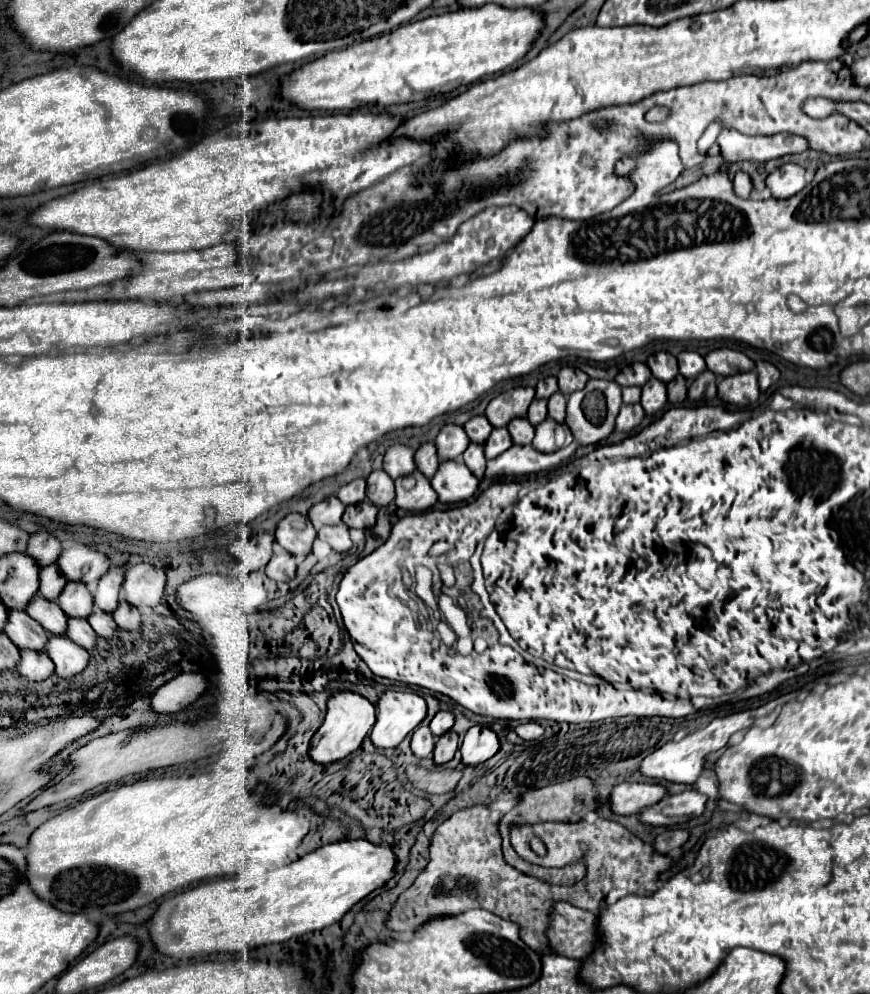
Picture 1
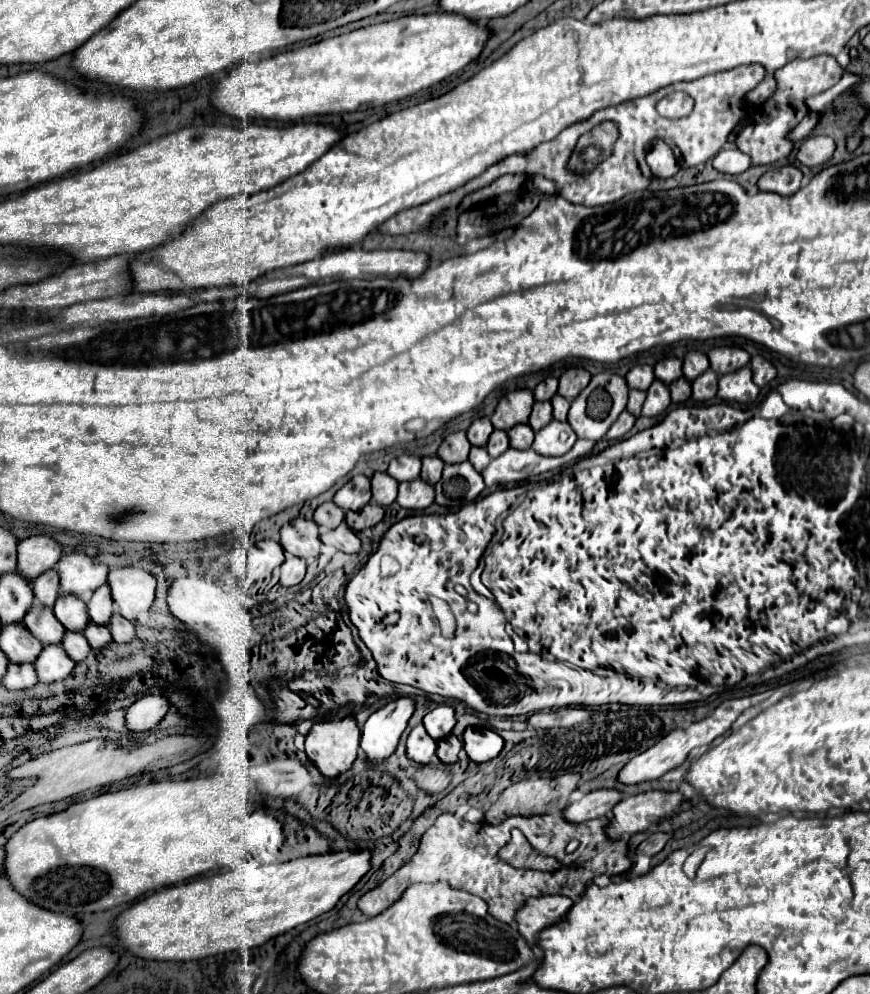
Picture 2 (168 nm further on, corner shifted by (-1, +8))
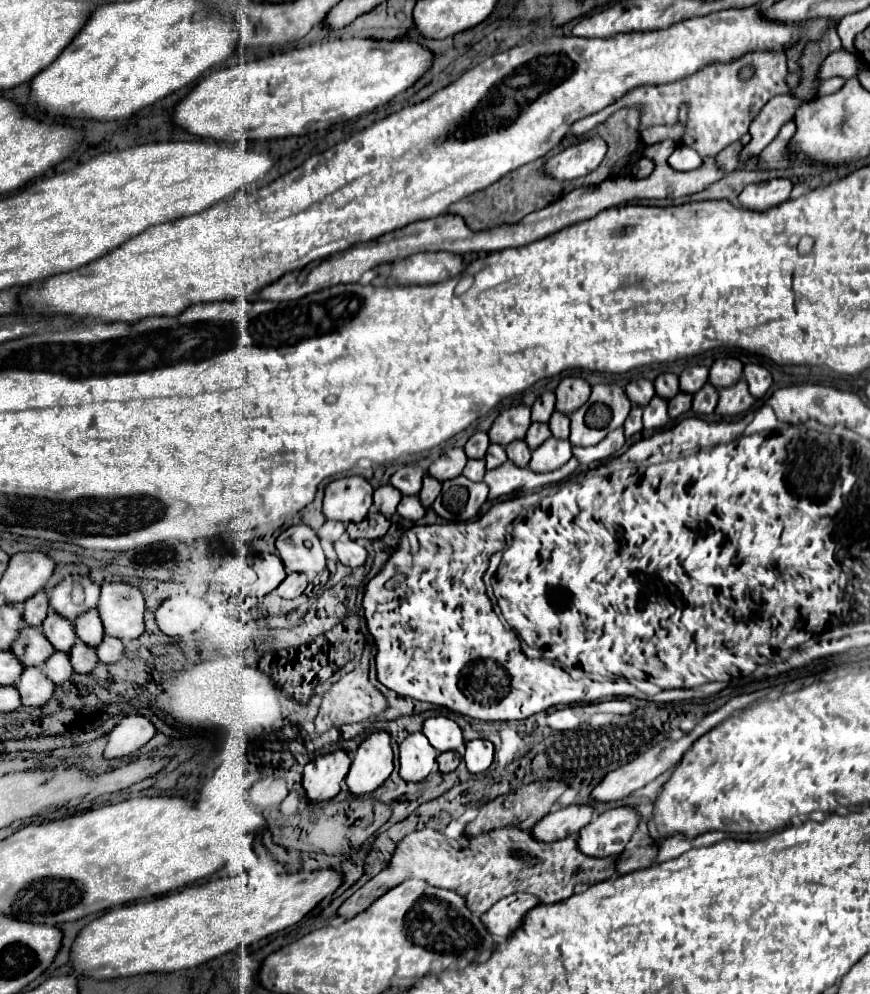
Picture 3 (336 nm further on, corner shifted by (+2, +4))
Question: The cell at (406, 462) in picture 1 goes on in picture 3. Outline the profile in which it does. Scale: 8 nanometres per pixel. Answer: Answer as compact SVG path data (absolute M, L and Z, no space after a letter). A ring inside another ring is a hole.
M404 466L392 474L390 484L406 496L418 496L422 488L422 478L424 478L424 470L420 466Z

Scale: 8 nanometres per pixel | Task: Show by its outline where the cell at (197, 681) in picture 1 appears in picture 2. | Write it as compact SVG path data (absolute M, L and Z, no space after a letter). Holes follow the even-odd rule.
M149 694L127 710L127 728L133 732L151 730L169 710L169 700L161 694Z

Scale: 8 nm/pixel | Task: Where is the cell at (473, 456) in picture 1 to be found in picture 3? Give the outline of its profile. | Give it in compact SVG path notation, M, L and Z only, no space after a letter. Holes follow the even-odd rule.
M468 460L462 474L472 482L480 482L484 478L484 472L486 472L486 462L484 460Z

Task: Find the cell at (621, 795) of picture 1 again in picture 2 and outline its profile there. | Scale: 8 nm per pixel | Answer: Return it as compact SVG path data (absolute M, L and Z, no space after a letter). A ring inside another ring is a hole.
M599 788L585 794L583 800L569 804L565 810L565 818L571 822L583 822L597 816L605 816L615 808L615 804L625 798L625 794L617 788Z

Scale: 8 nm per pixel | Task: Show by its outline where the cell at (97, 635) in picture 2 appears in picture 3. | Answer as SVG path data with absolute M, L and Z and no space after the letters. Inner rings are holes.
M76 642L70 650L70 664L72 664L72 670L76 674L86 674L86 672L92 672L98 664L96 660L96 650L94 648L88 648L84 646L84 642Z

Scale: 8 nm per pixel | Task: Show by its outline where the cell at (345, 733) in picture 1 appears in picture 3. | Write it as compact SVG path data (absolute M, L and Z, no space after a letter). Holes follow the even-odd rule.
M342 750L308 762L302 776L302 788L306 790L308 802L318 804L334 798L340 792L340 782L346 778L350 762L350 756Z

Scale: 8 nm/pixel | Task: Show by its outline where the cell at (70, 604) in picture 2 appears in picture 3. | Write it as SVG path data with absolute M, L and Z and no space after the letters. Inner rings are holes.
M50 612L46 616L46 620L42 622L42 632L58 652L70 652L72 644L76 642L76 632L72 622L64 620L56 612Z

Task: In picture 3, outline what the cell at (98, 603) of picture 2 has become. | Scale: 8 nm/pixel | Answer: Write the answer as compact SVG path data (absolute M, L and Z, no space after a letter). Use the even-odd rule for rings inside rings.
M88 610L84 612L82 616L78 616L74 620L74 630L76 630L76 636L90 648L96 648L102 638L104 638L104 630L102 630L102 622L98 618L98 612L96 610Z

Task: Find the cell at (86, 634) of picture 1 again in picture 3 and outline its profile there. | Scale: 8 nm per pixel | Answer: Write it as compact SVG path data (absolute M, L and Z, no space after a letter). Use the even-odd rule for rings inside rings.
M54 652L42 666L44 674L56 684L60 686L62 682L66 682L72 676L72 666L70 666L70 658L64 652Z

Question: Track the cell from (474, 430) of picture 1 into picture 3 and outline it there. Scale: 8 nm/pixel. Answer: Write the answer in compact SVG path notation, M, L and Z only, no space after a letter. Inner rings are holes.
M476 432L464 446L464 452L468 458L484 458L486 450L488 450L490 442L488 442L488 434L486 432Z

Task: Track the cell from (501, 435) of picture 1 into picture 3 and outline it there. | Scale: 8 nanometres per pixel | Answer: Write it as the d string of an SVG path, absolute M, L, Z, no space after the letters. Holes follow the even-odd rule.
M490 444L488 448L488 454L486 454L486 468L492 470L492 468L498 468L500 464L504 464L508 458L506 458L506 450L498 444Z

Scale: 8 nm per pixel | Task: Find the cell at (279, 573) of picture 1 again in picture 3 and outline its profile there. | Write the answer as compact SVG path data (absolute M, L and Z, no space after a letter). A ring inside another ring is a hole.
M290 572L286 576L286 580L276 588L278 596L282 598L298 598L308 586L308 580L304 574L296 574L296 572Z

